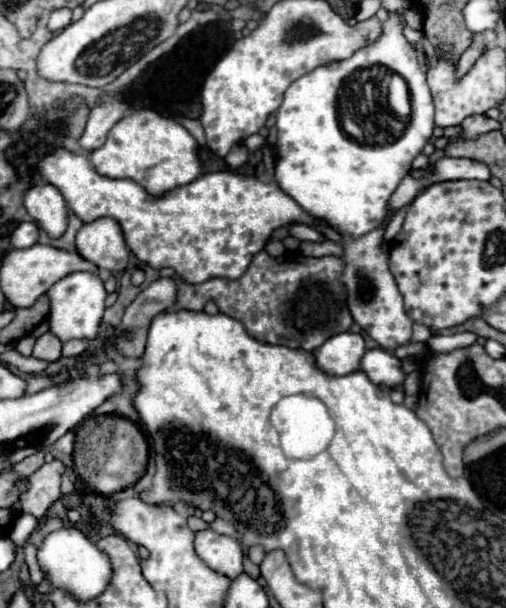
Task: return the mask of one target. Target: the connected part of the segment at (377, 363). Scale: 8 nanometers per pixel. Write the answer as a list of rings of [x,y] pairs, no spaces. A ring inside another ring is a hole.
[[[374,348],[364,354],[362,370],[374,384],[386,386],[386,388],[396,388],[396,386],[404,384],[404,380],[406,380],[402,362],[394,354],[386,352],[382,348]]]

